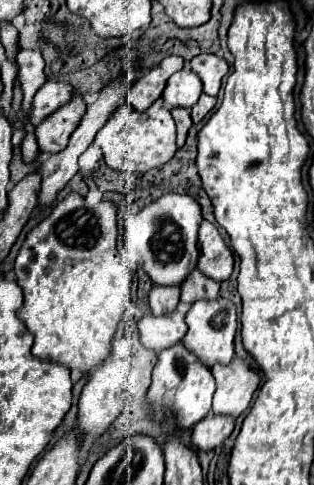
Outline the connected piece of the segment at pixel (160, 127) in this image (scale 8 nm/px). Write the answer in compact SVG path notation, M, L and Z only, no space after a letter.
M162 98L156 100L146 112L138 112L128 102L124 102L98 132L94 146L102 148L104 160L110 168L126 174L142 174L164 166L176 154L176 124Z

